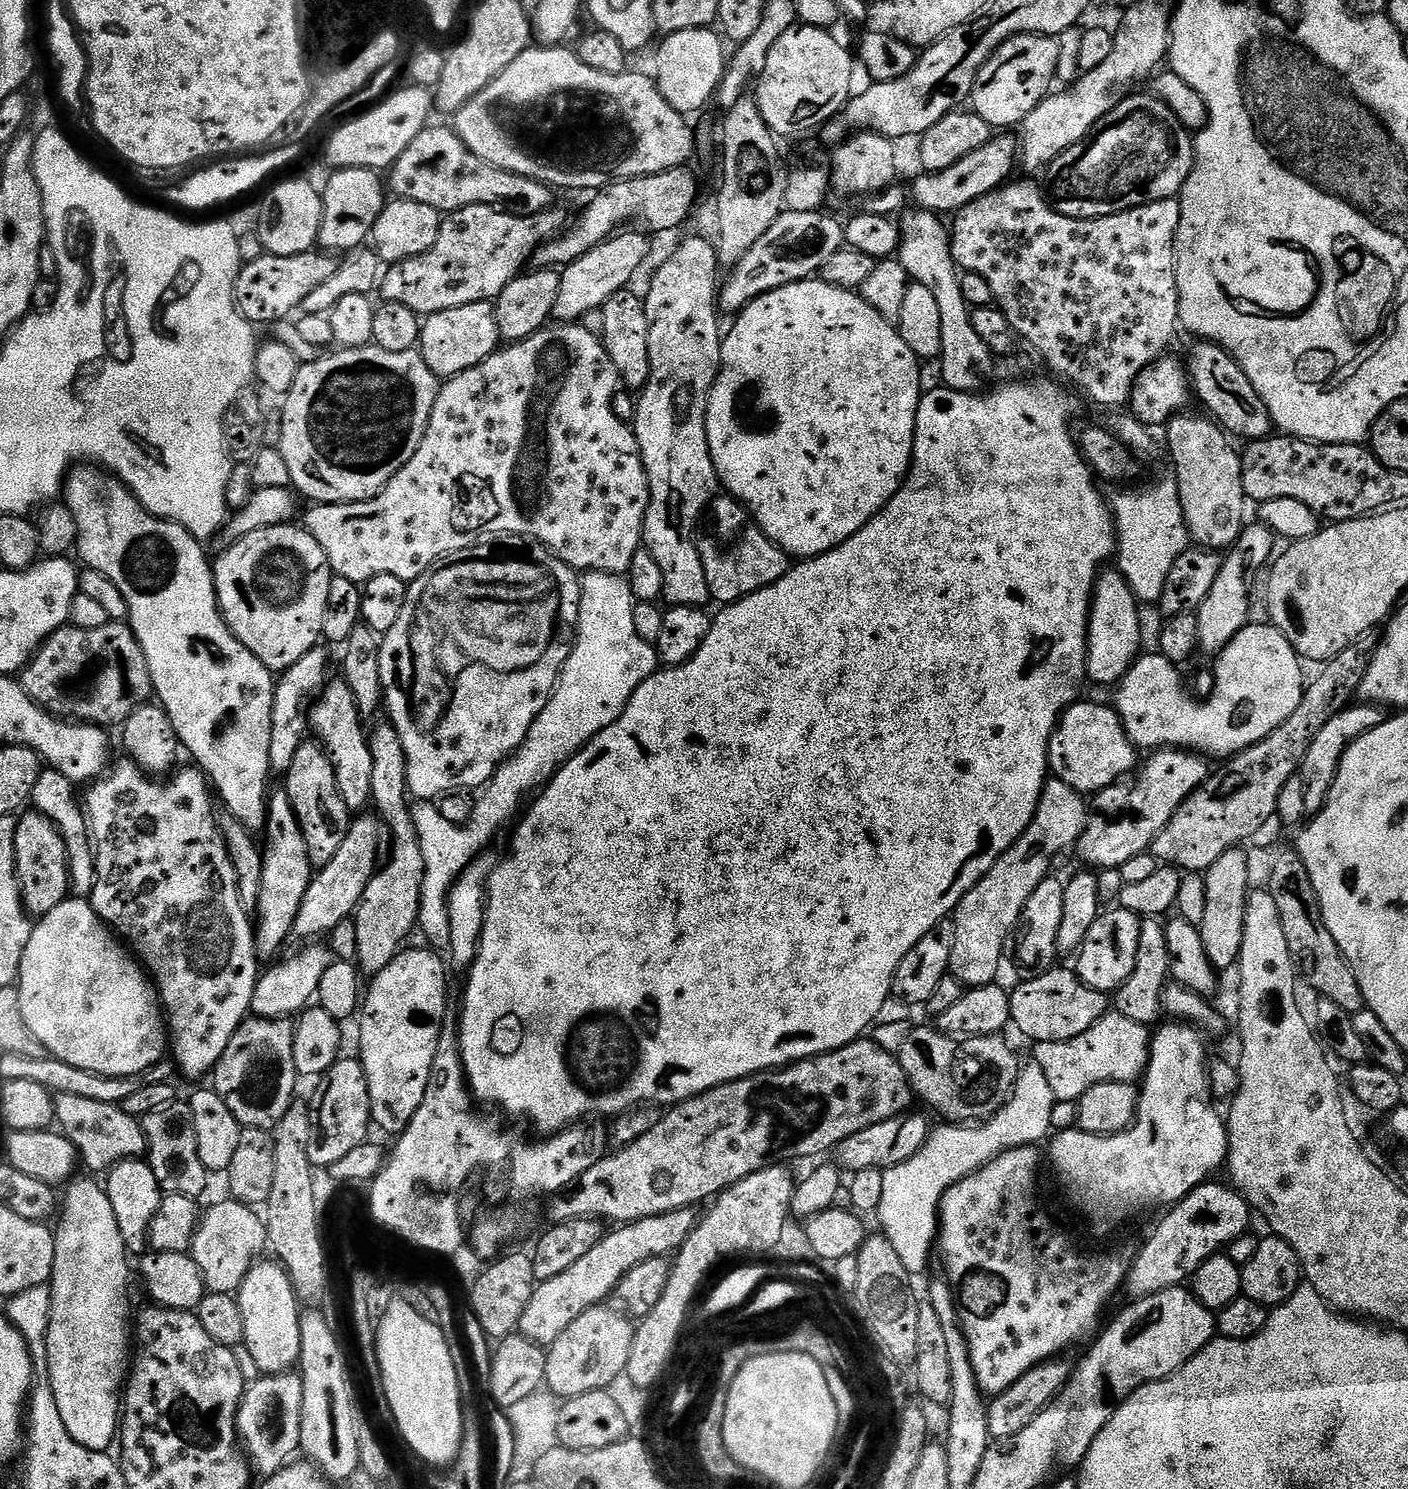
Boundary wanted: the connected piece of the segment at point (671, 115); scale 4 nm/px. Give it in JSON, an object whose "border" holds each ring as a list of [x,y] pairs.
{"border":[[[530,46],[486,90],[482,90],[466,106],[462,106],[460,112],[455,113],[454,131],[459,136],[460,141],[464,143],[478,158],[482,158],[487,164],[493,164],[496,168],[501,168],[507,172],[513,172],[519,176],[529,176],[538,182],[551,186],[553,189],[559,188],[592,188],[599,190],[607,188],[609,184],[617,184],[620,180],[629,180],[639,176],[653,176],[662,174],[666,170],[683,168],[689,163],[688,159],[692,156],[692,144],[694,148],[694,136],[692,140],[692,128],[687,124],[685,113],[674,110],[666,98],[662,98],[660,87],[656,85],[655,79],[651,75],[643,76],[640,72],[625,70],[622,74],[602,74],[602,70],[590,70],[582,58],[578,58],[575,51],[568,46]]]}

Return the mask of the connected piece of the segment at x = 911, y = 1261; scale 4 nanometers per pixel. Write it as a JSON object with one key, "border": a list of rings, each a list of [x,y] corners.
{"border":[[[1035,1062],[1025,1063],[1016,1075],[1011,1096],[989,1120],[977,1123],[975,1126],[961,1126],[948,1122],[943,1125],[945,1128],[933,1127],[916,1154],[906,1158],[906,1162],[884,1169],[882,1202],[874,1216],[875,1219],[880,1219],[879,1231],[888,1239],[890,1246],[894,1246],[908,1276],[919,1278],[924,1272],[924,1231],[927,1228],[937,1227],[940,1197],[944,1192],[950,1190],[954,1182],[962,1182],[962,1178],[974,1174],[1006,1150],[1039,1145],[1041,1143],[1039,1140],[1053,1131],[1052,1111],[1056,1103],[1058,1101],[1054,1098],[1054,1090],[1050,1090],[1050,1085],[1046,1083],[1046,1074],[1042,1074],[1042,1066],[1038,1066]]]}

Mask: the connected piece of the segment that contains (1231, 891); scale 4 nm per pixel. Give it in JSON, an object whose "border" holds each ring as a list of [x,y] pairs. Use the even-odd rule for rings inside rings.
{"border":[[[1232,848],[1214,866],[1203,873],[1206,882],[1206,910],[1200,923],[1202,946],[1206,950],[1206,958],[1216,970],[1228,968],[1237,963],[1242,950],[1242,934],[1244,933],[1244,911],[1248,905],[1248,856],[1240,848]]]}

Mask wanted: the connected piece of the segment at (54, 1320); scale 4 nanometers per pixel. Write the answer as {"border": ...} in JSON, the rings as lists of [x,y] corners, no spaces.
{"border":[[[76,1178],[63,1189],[62,1208],[64,1204],[64,1221],[55,1225],[54,1235],[56,1245],[54,1246],[54,1270],[50,1287],[52,1289],[52,1301],[50,1302],[50,1322],[47,1328],[47,1373],[46,1380],[50,1384],[52,1393],[58,1407],[58,1414],[62,1417],[63,1425],[69,1431],[74,1442],[80,1446],[90,1449],[92,1452],[108,1452],[111,1444],[115,1443],[119,1433],[119,1419],[122,1410],[121,1394],[126,1382],[130,1366],[130,1355],[132,1352],[132,1328],[130,1325],[130,1308],[128,1306],[128,1259],[130,1253],[128,1247],[122,1242],[122,1230],[118,1230],[118,1218],[114,1218],[114,1206],[110,1206],[110,1198],[103,1187],[100,1188],[92,1180],[80,1180]]]}

